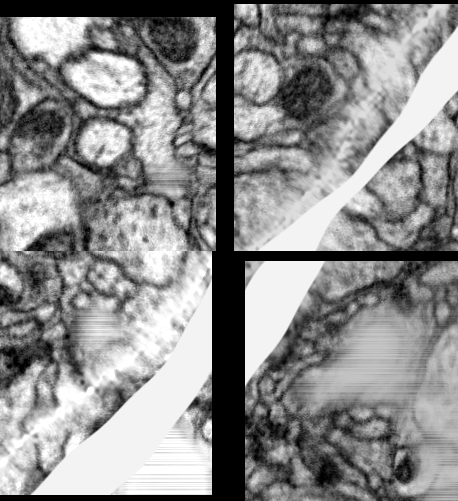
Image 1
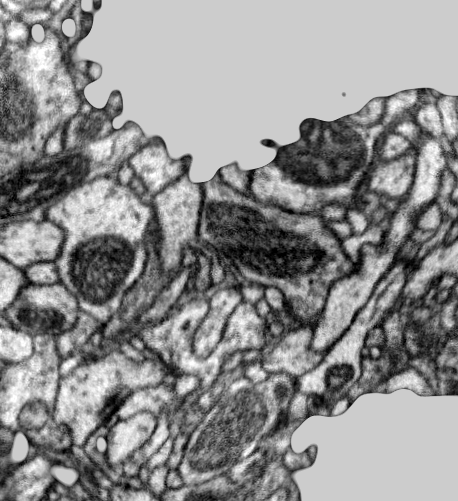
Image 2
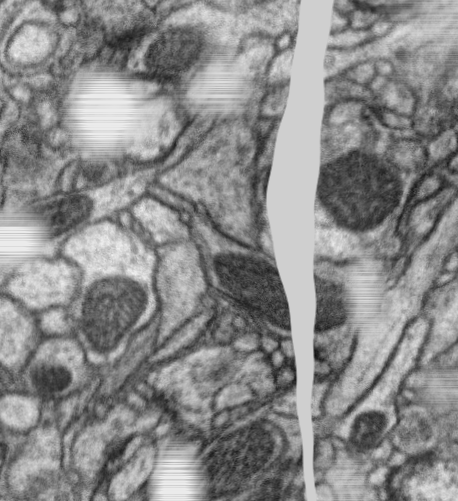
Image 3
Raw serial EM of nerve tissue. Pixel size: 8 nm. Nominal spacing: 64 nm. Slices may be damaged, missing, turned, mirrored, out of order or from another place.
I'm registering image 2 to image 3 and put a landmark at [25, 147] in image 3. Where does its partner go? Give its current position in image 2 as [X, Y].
[18, 98]

